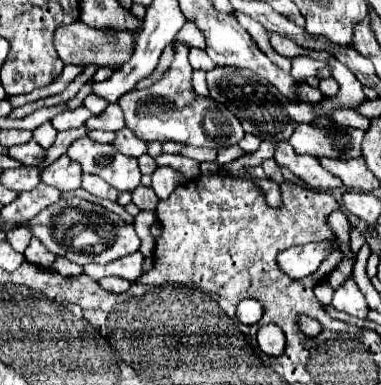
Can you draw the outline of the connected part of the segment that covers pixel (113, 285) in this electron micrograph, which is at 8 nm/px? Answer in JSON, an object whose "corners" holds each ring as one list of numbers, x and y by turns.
{"corners":[[114,277,102,279,100,285,102,285,104,291,112,291,112,293,124,293,124,291,128,291,128,287,130,287,130,283,126,283,124,279,114,279]]}

